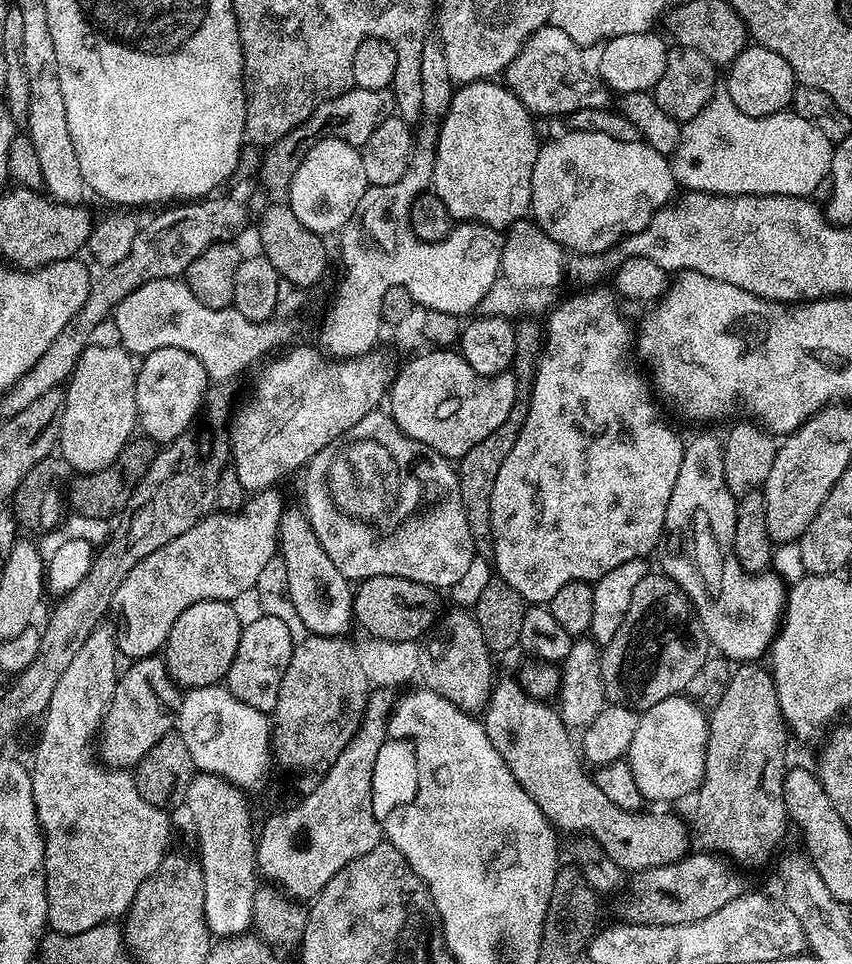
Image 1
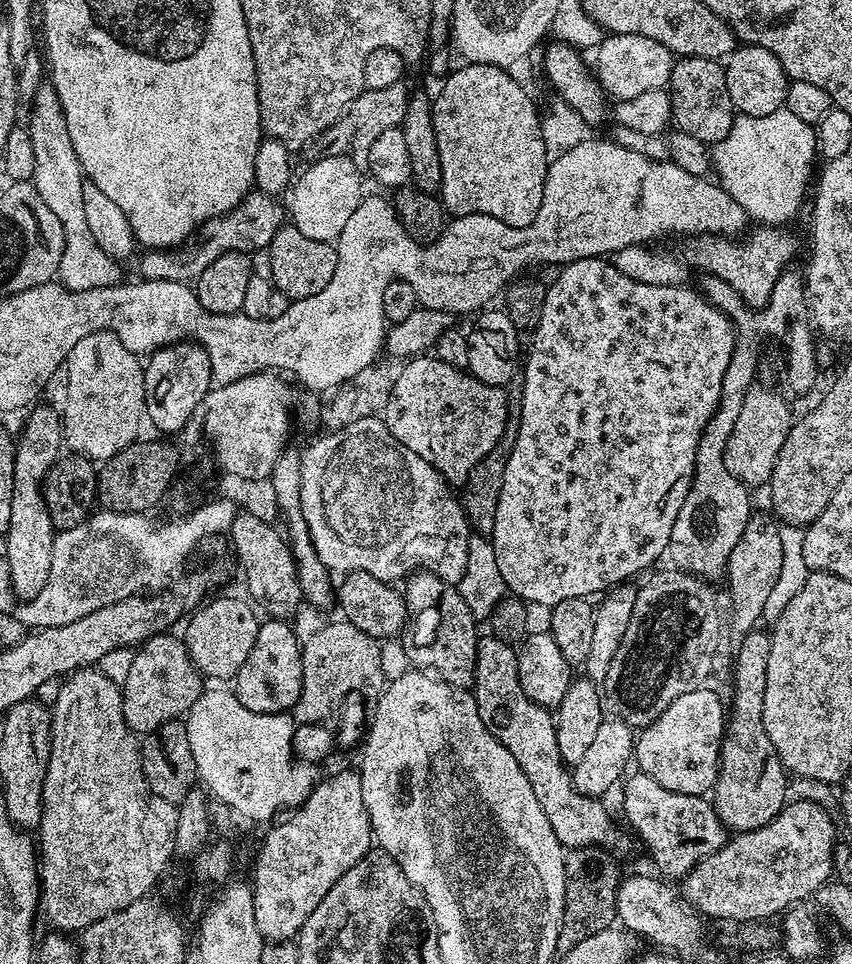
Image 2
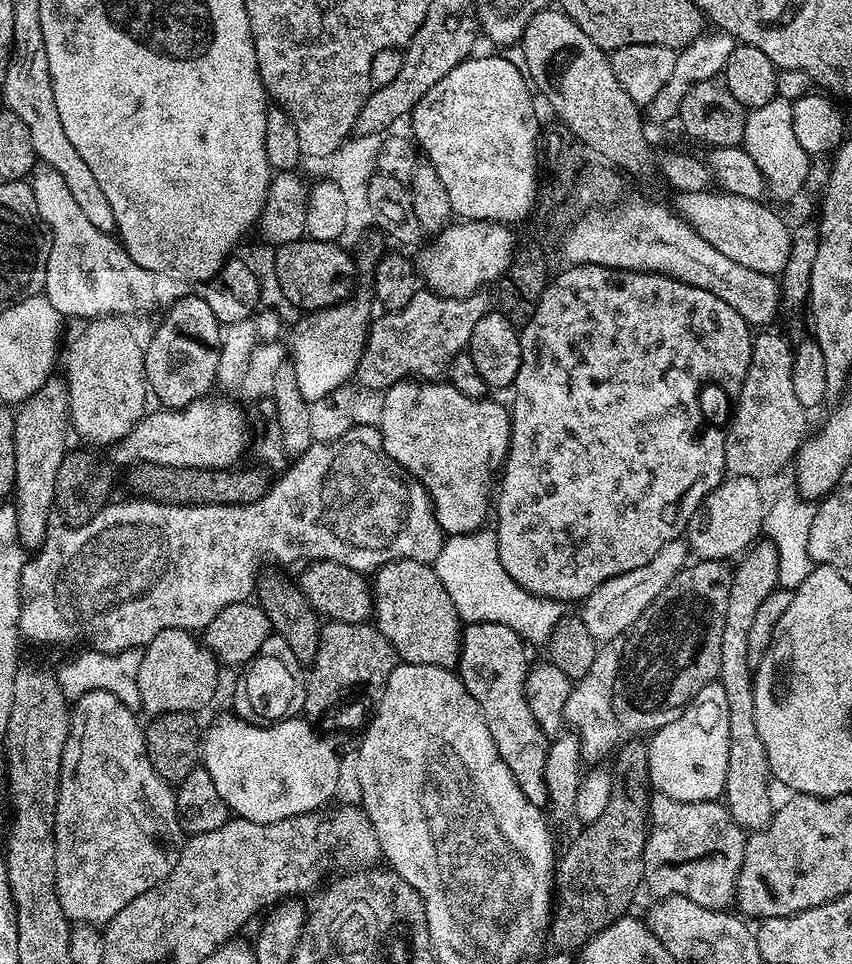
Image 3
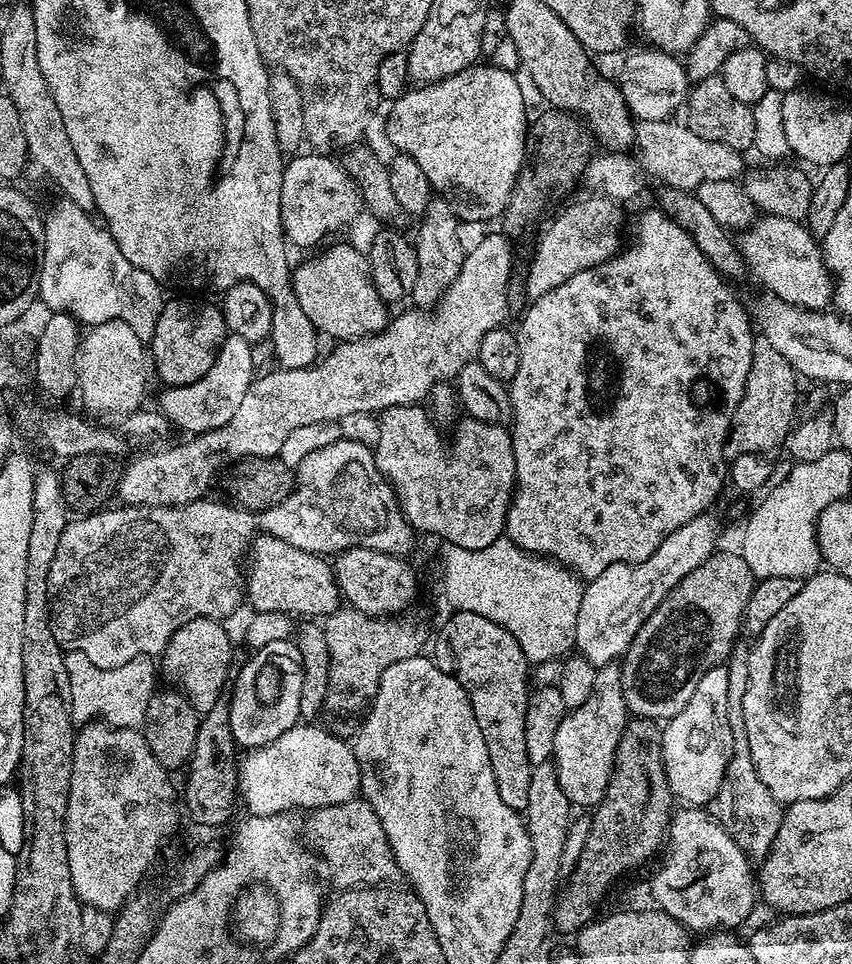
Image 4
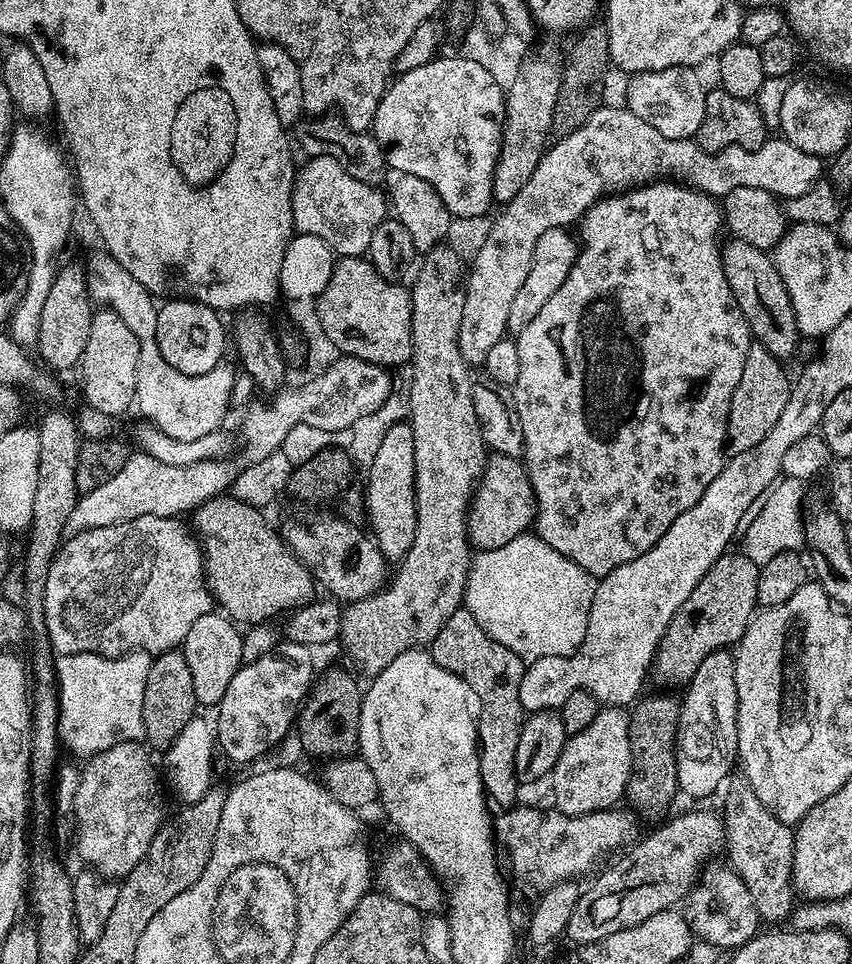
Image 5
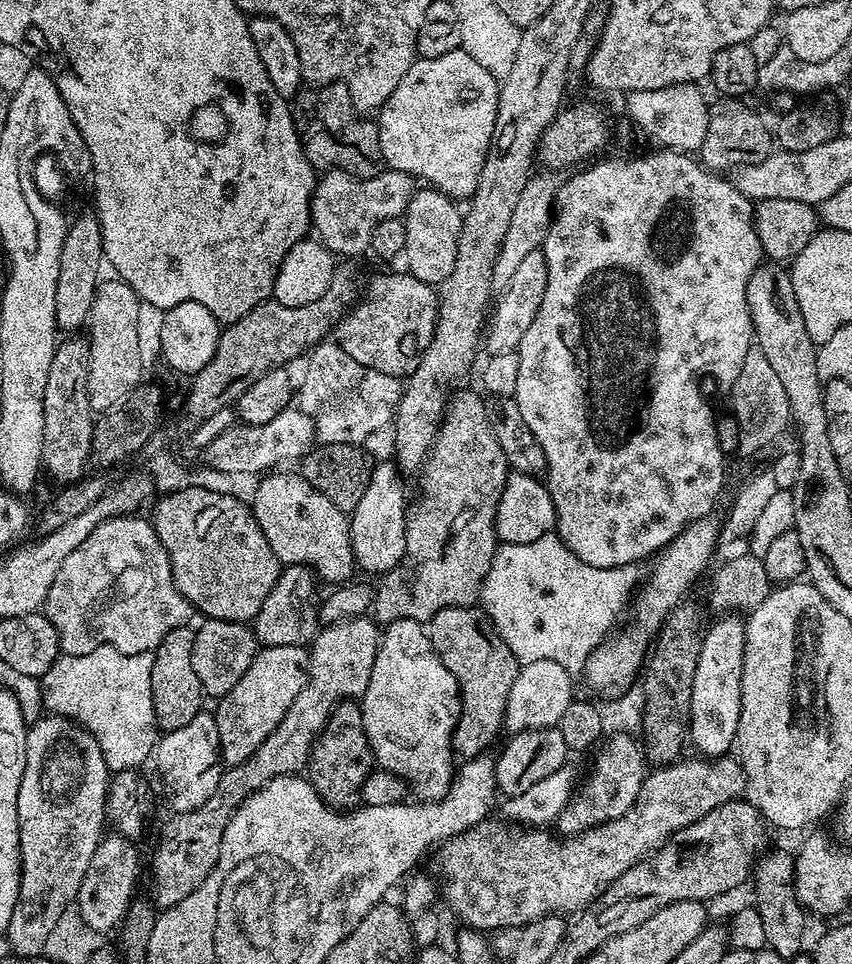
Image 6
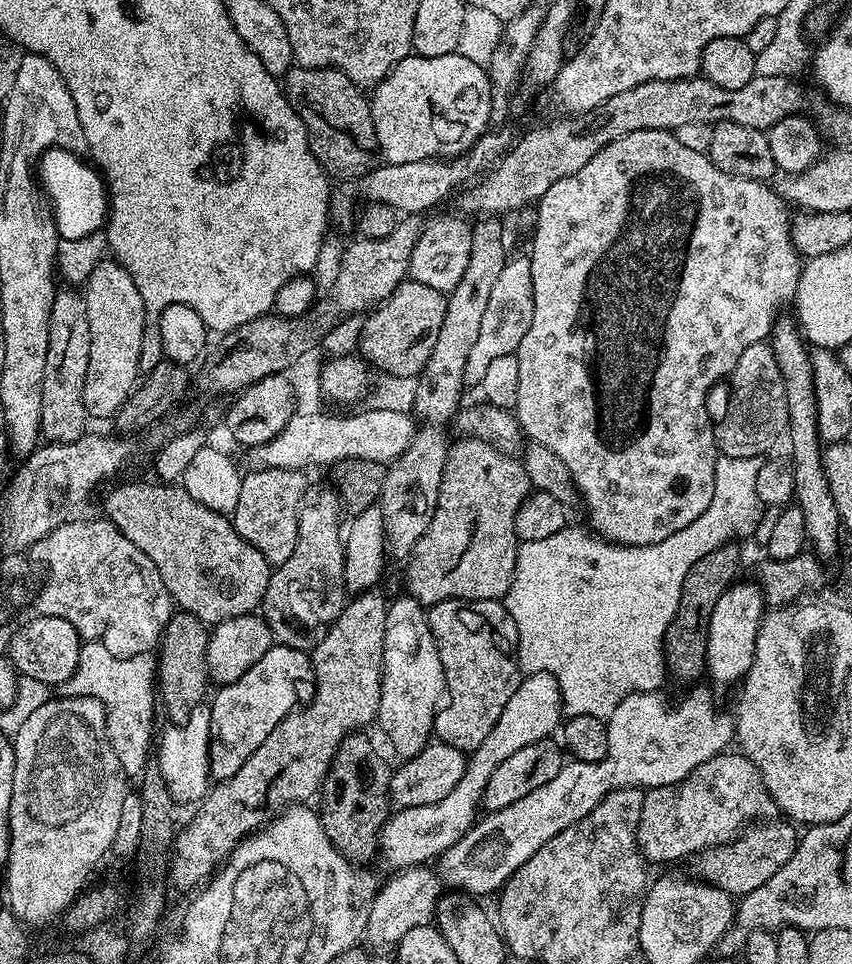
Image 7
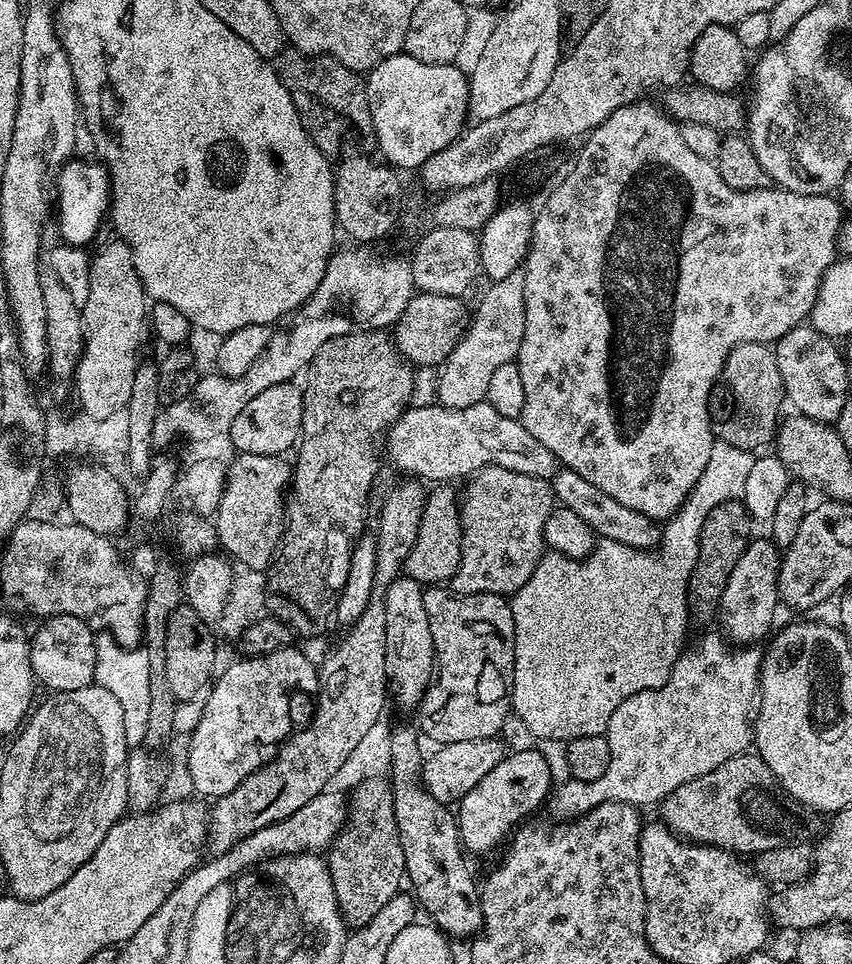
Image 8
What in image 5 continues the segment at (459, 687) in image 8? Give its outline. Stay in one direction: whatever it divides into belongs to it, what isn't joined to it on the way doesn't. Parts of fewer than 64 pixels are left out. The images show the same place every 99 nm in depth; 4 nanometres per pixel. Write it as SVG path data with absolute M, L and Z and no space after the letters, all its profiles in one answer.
M461 610L450 614L432 640L430 651L438 666L458 674L468 683L468 689L478 705L476 717L476 738L480 745L480 773L484 783L484 791L493 805L501 804L507 810L517 803L516 767L514 754L518 750L518 734L524 725L526 715L524 707L518 702L518 686L522 686L522 674L525 661L514 654L514 650L506 650L502 642L494 642L478 622L474 622L474 614Z

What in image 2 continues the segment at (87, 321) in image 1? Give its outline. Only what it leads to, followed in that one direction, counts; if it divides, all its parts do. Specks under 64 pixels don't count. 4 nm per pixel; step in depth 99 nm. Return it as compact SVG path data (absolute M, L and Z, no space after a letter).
M253 190L245 196L243 202L234 206L234 210L225 212L222 216L215 216L199 225L191 242L167 250L148 250L140 260L139 275L145 280L179 280L181 282L194 282L222 254L227 252L263 253L269 242L278 234L278 230L285 223L286 212L280 209L275 195Z

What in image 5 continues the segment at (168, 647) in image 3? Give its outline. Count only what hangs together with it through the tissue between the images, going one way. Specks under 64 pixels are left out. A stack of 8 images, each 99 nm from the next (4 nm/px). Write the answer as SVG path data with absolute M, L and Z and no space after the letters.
M219 611L207 612L202 614L202 618L198 618L198 622L194 622L194 626L190 626L190 634L186 634L182 651L186 666L190 666L190 675L194 677L197 705L219 705L222 694L226 694L226 686L230 686L230 678L234 678L240 665L244 663L241 629Z

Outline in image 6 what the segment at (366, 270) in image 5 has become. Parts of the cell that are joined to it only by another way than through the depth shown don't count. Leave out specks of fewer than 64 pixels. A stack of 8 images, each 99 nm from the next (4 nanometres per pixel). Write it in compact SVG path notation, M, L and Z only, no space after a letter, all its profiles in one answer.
M407 270L400 272L388 272L369 282L364 297L341 316L334 329L334 340L362 366L407 378L418 370L418 362L422 362L422 354L430 346L440 301L433 285L414 278Z

